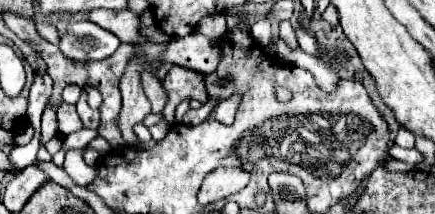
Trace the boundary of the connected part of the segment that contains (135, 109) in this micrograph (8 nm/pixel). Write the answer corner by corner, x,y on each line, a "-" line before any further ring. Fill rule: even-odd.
134,59
126,73
120,79
120,93
122,93
122,111
120,111
120,131
128,145
134,145
138,141
134,133
134,125
142,123
150,115
150,103
144,97
142,85
140,85
140,73
142,73
142,59

